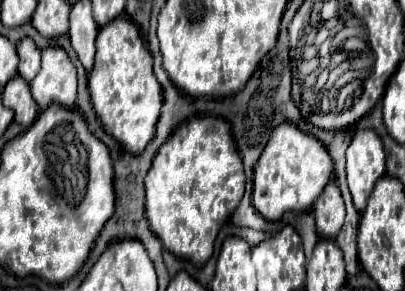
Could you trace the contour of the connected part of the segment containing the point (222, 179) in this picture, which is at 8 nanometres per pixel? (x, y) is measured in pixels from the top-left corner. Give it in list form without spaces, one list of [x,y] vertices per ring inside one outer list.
[[[192,116],[160,148],[146,176],[146,218],[150,230],[162,240],[168,252],[178,258],[190,260],[196,268],[202,268],[214,252],[214,240],[218,236],[218,230],[240,204],[244,196],[244,184],[246,176],[242,168],[242,158],[234,148],[230,124],[226,124],[226,120],[222,118]]]

